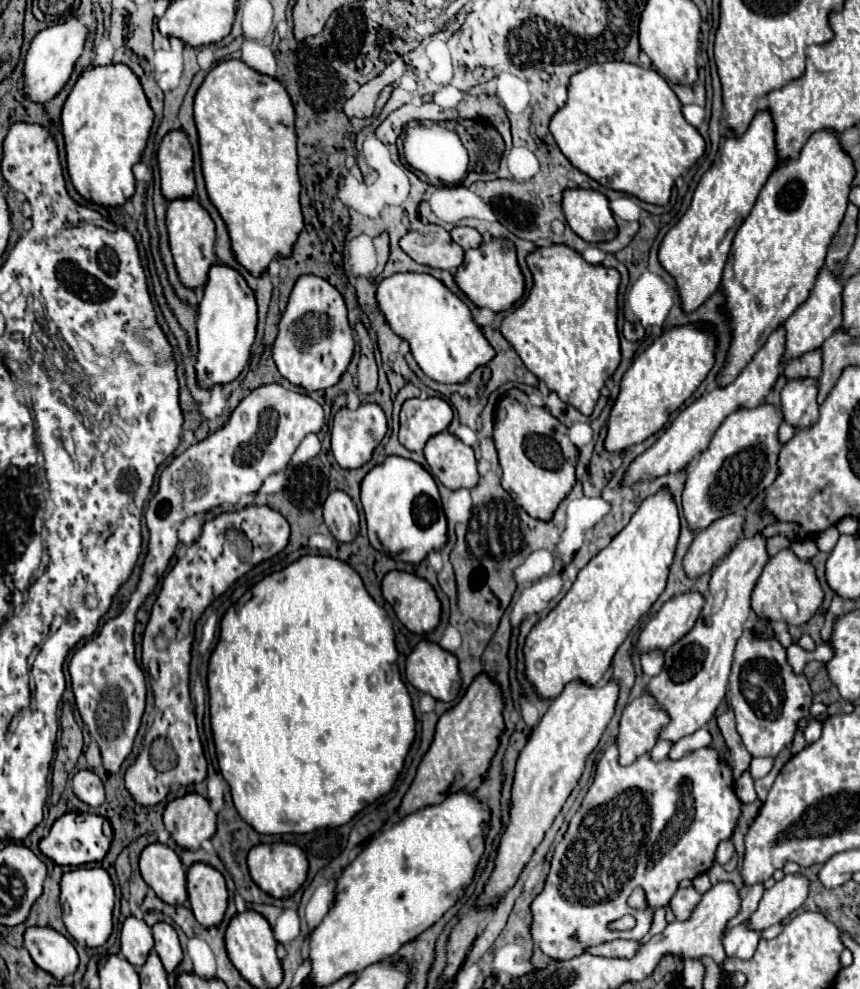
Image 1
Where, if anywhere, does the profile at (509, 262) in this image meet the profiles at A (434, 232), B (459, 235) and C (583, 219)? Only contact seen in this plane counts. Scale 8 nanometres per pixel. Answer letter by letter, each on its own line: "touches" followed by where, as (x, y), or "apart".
A: touches (462, 261)
B: touches (474, 247)
C: apart

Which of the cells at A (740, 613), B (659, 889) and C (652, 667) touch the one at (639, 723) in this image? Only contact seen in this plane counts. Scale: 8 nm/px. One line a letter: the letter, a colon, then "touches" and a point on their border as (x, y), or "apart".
A: touches (660, 708)
B: touches (618, 755)
C: apart

